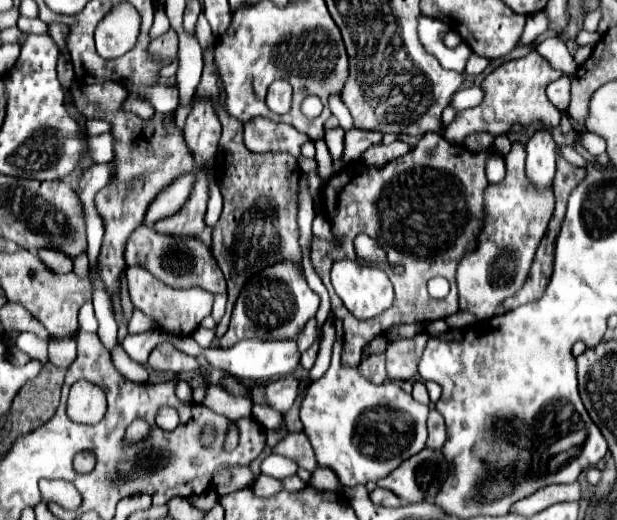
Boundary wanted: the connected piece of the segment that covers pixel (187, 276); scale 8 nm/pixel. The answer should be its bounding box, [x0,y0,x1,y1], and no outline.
[123,226,227,294]

